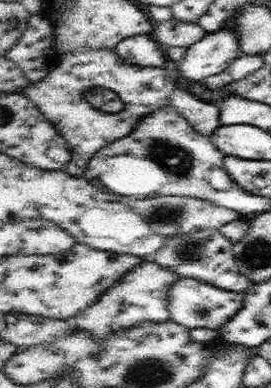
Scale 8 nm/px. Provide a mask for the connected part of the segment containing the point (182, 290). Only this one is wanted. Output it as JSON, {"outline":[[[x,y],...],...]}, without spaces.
{"outline":[[[185,277],[173,285],[169,293],[169,308],[172,319],[190,329],[208,327],[220,330],[242,311],[245,299],[246,292],[222,289],[221,286],[204,279]]]}

